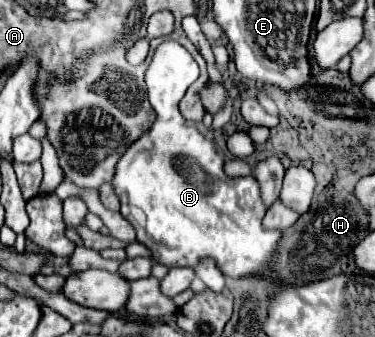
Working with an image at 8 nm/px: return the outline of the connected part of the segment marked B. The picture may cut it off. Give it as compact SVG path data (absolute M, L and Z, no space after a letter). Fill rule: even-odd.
M169 41L169 43L161 43L161 45L155 49L153 59L151 59L149 69L147 69L147 75L145 75L145 83L147 83L147 91L149 91L151 105L153 105L153 109L157 111L157 121L155 121L153 127L151 127L145 135L141 135L141 139L137 139L137 141L125 151L125 155L119 159L117 171L115 171L115 177L113 177L115 193L119 195L119 201L121 201L121 215L135 227L135 231L137 231L137 241L143 243L143 245L147 245L147 247L151 249L155 261L159 261L159 263L163 263L163 265L167 265L167 267L193 267L201 257L213 257L225 277L233 277L233 279L251 277L251 275L257 275L257 273L265 271L267 263L269 263L271 257L275 255L275 247L277 247L277 243L279 243L279 239L281 239L281 231L265 231L265 229L261 227L261 219L263 219L263 215L265 215L267 209L265 209L265 205L261 203L259 185L257 185L255 177L253 177L253 175L247 175L247 177L239 177L239 179L227 179L227 175L225 175L225 171L223 171L225 159L217 153L215 141L211 141L207 135L203 135L201 129L187 125L187 121L181 117L181 113L179 113L181 93L183 93L193 81L197 81L197 77L199 77L199 67L197 67L197 63L193 61L193 57L189 55L189 51L187 51L185 47L181 47L181 45L175 43L175 41ZM137 209L145 215L143 221L137 221L137 219L135 219L133 211L137 211Z

